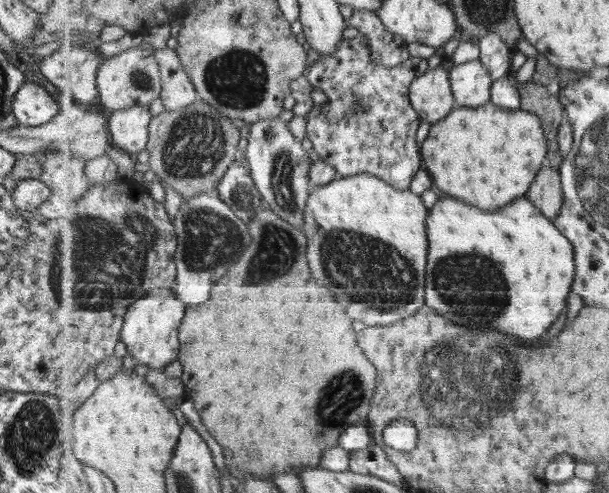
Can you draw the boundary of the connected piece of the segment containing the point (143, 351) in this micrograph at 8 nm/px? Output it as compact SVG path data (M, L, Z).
M160 287L136 301L125 314L125 325L121 332L121 340L126 350L136 363L147 365L150 370L164 368L181 353L181 338L179 330L184 322L186 304L180 302L174 288Z

